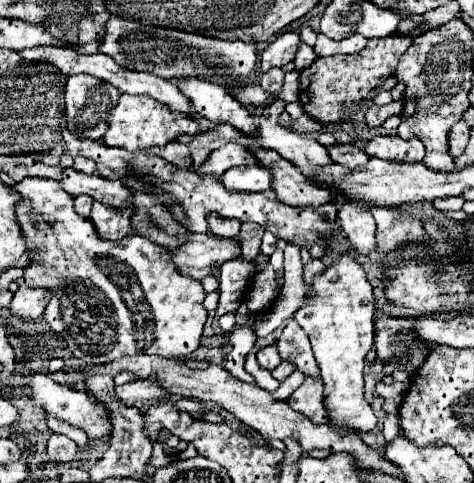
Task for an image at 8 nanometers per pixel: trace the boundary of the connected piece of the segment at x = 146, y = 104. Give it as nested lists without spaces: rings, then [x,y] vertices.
[[[122,94],[120,102],[110,114],[108,130],[102,136],[102,142],[106,146],[116,146],[116,148],[126,148],[130,152],[144,150],[150,146],[166,146],[168,142],[174,142],[182,134],[196,134],[198,132],[198,122],[190,116],[178,116],[178,112],[166,112],[162,104],[158,104],[150,96],[130,96]]]

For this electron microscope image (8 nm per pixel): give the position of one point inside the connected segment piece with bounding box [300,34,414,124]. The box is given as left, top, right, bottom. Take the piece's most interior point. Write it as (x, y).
(331, 86)

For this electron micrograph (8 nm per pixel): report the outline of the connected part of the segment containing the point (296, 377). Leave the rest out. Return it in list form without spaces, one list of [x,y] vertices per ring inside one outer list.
[[[298,370],[292,372],[292,374],[278,386],[278,390],[272,392],[272,398],[274,398],[274,400],[288,400],[290,394],[292,394],[302,382],[304,382],[304,374],[298,372]]]

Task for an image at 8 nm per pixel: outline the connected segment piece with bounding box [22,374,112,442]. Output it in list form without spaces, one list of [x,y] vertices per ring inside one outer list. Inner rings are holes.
[[[30,374],[30,376],[24,376],[22,380],[24,380],[22,392],[34,402],[34,406],[42,408],[48,414],[54,414],[58,420],[64,420],[68,424],[74,424],[74,426],[82,428],[88,434],[88,438],[92,438],[92,440],[102,438],[106,442],[106,438],[110,436],[112,422],[108,418],[104,418],[104,408],[100,404],[90,402],[86,392],[78,392],[74,388],[58,384],[48,374]]]

